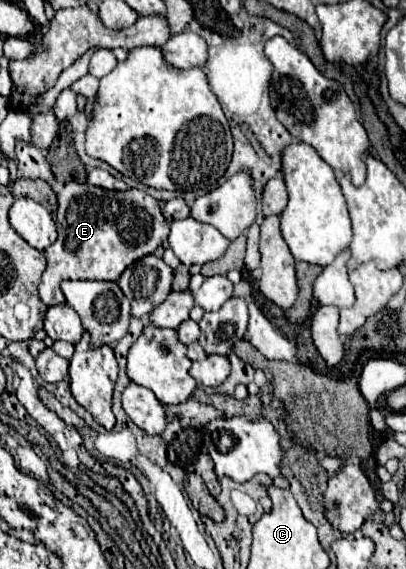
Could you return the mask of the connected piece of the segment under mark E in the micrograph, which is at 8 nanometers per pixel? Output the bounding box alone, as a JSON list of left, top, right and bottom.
[40,182,170,306]

